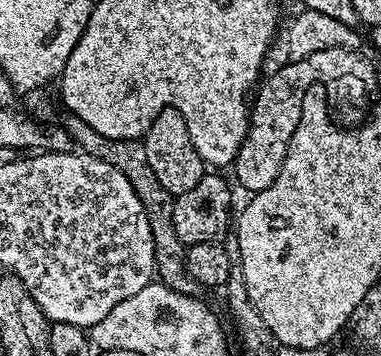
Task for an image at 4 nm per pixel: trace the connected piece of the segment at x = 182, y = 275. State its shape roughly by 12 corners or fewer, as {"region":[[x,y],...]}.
{"region":[[68,114],[83,155],[118,170],[150,222],[159,283],[195,296],[176,197],[158,182],[140,140],[106,138]]}

